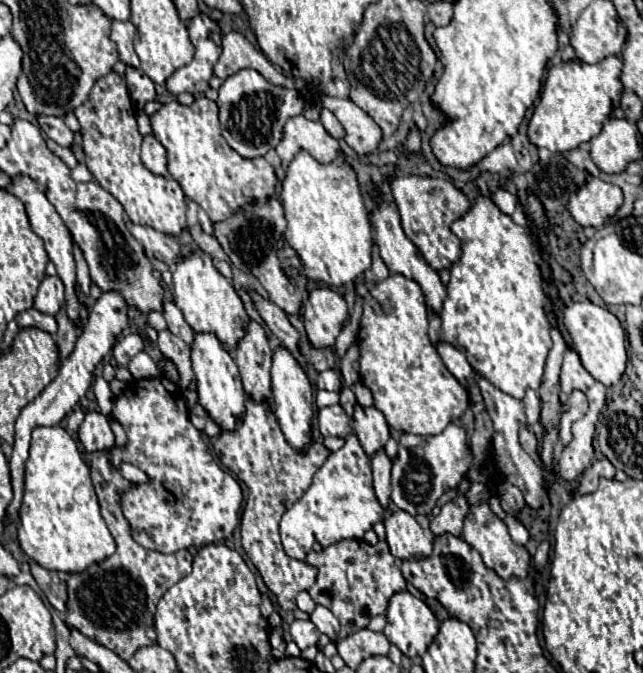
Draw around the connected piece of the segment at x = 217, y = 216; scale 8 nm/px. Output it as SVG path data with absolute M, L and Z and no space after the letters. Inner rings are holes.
M205 97L195 99L193 105L171 101L153 113L151 127L155 139L167 149L169 173L181 185L183 193L205 209L213 223L229 219L243 211L245 205L253 205L259 199L259 193L267 199L275 195L279 181L273 165L267 163L265 157L245 159L227 145L221 135L215 101Z

